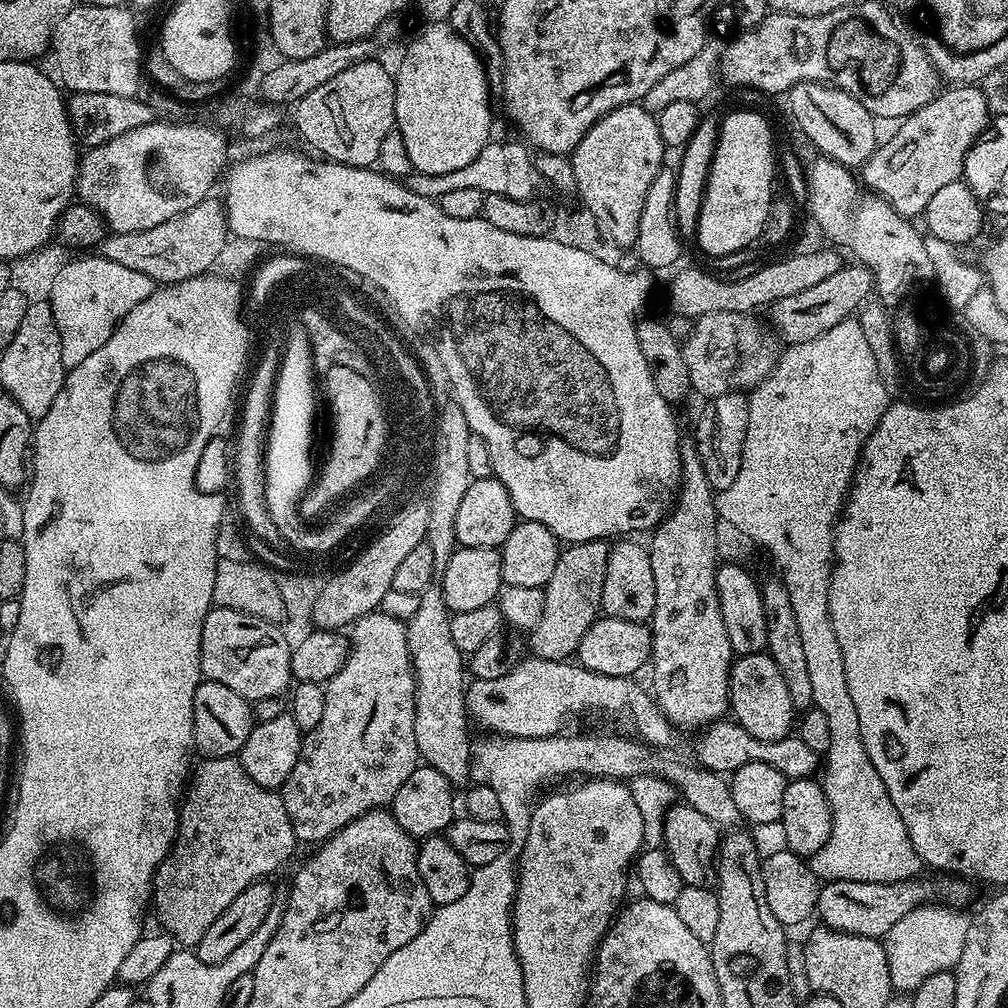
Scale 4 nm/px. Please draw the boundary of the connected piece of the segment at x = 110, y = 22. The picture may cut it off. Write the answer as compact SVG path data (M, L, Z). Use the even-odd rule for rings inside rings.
M76 2L60 19L52 35L51 51L56 52L56 68L61 76L59 79L69 93L93 92L94 94L122 94L123 96L136 96L139 93L140 76L142 80L142 48L140 52L140 36L136 33L136 20L126 8Z

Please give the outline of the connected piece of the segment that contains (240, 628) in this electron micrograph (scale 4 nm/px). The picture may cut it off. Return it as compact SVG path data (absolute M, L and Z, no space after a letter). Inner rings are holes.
M214 606L209 609L202 628L201 675L256 703L262 698L283 695L289 689L292 682L291 649L279 625L238 610Z

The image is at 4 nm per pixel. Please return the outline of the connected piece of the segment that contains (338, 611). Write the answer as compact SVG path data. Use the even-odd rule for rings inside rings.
M423 503L414 505L409 511L403 511L397 515L352 560L348 568L340 570L328 579L325 590L312 603L313 625L320 630L344 630L351 626L359 616L377 611L387 592L392 590L394 574L398 571L402 558L409 556L414 546L425 543L427 534L428 510Z

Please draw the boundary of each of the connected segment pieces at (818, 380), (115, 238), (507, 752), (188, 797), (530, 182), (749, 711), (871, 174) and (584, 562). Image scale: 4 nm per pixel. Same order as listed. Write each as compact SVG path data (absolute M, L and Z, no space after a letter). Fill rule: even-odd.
M849 318L838 322L838 326L826 330L826 334L818 334L818 338L810 338L810 342L787 345L779 353L776 366L766 379L758 387L751 389L748 396L748 409L750 410L750 422L746 426L746 442L742 450L742 467L738 470L738 478L726 490L715 493L716 515L721 521L724 520L732 528L737 528L744 536L749 536L756 544L761 544L772 555L774 563L780 567L778 576L784 581L785 588L789 592L790 604L797 618L799 637L802 638L803 654L807 661L807 673L810 674L811 693L813 705L822 714L826 714L830 725L830 750L822 756L822 783L824 793L828 799L828 805L832 811L832 829L822 846L818 850L815 859L836 860L835 879L857 880L858 882L882 882L894 884L896 874L911 874L914 878L914 870L922 870L920 855L914 850L910 838L906 834L906 826L902 822L902 814L898 814L898 806L890 802L890 794L886 790L886 782L878 778L878 770L874 770L874 762L870 762L870 754L866 754L866 746L862 742L862 730L858 726L858 710L854 710L854 701L850 699L850 686L846 686L846 666L842 666L842 646L838 646L838 638L834 638L834 626L830 626L830 578L832 577L832 534L836 530L836 521L840 519L844 511L844 501L848 499L848 490L852 486L852 475L856 472L856 464L860 461L860 452L864 444L870 438L870 434L878 426L882 414L888 409L890 397L886 386L882 386L880 367L874 362L874 350L870 350L870 342L866 342L866 330L862 330L859 319Z
M209 198L170 218L170 222L150 226L150 230L105 235L98 252L99 255L110 258L110 262L118 262L129 270L138 270L141 274L146 274L146 278L163 286L205 275L211 269L208 267L223 257L226 251L224 243L227 240L230 240L230 233L228 220L224 216L224 205L219 199Z
M571 732L559 736L543 736L542 738L514 739L513 736L501 736L499 734L482 734L484 736L473 739L471 746L471 764L468 771L469 779L480 785L488 785L501 802L504 824L508 828L508 848L502 852L503 856L508 856L508 860L519 865L519 857L522 848L525 846L525 838L530 828L530 818L534 807L534 794L536 790L546 781L558 776L570 776L574 773L584 778L610 779L610 780L631 780L638 775L658 774L663 778L672 774L672 768L680 762L679 759L672 758L661 764L654 756L655 751L646 744L634 738L616 736L610 734L570 734Z
M223 756L213 760L204 758L199 762L201 764L197 768L195 765L182 797L176 840L171 848L168 849L167 858L156 867L156 876L152 880L151 907L154 912L156 908L156 916L160 919L161 926L164 927L161 929L180 946L194 946L198 942L202 942L202 934L206 934L206 930L210 930L210 926L214 926L214 918L218 918L218 914L222 914L222 910L226 910L226 906L230 906L230 902L234 902L234 898L238 898L238 894L242 894L242 890L246 890L246 886L250 886L258 880L271 877L271 872L278 871L291 858L292 851L298 847L296 835L290 826L290 814L286 814L284 797L279 791L258 786L258 782L254 782L254 778L250 778L250 774L246 774L246 770L241 766L236 756Z
M493 139L480 151L478 158L474 158L474 162L469 162L458 170L450 170L450 174L422 174L413 171L406 180L408 189L414 194L422 194L422 198L434 201L439 201L442 194L463 189L482 190L485 196L500 194L504 198L529 201L536 196L536 184L541 183L541 178L536 172L536 161L529 145L523 139L515 139Z
M767 651L736 656L733 659L728 702L735 723L743 726L750 734L754 734L754 738L777 740L793 731L794 711L789 691L785 679L779 674L778 667Z
M952 86L949 89L949 92L941 91L917 112L903 117L898 124L900 129L885 144L883 141L878 150L873 152L872 157L862 165L863 183L865 185L868 183L867 187L873 193L887 200L903 217L919 217L926 210L930 198L934 198L934 194L938 194L942 186L950 186L950 182L961 179L966 154L989 127L988 103L979 86Z
M591 540L581 544L569 544L561 551L558 566L554 566L554 574L550 574L550 582L544 585L544 606L542 618L530 629L532 636L531 655L538 660L568 660L575 657L578 646L582 642L582 634L590 630L590 626L601 615L602 586L606 582L606 562L610 544L608 540Z

